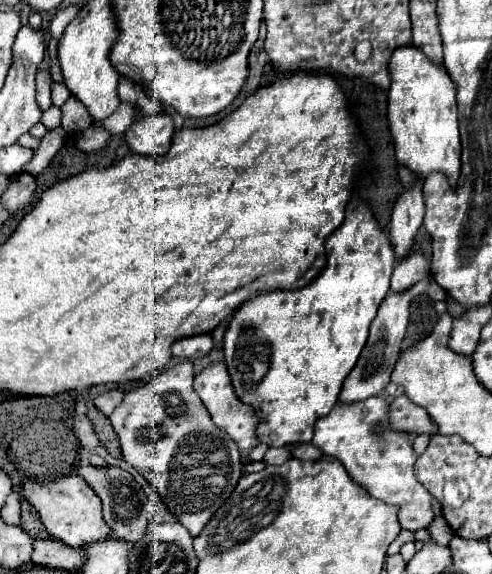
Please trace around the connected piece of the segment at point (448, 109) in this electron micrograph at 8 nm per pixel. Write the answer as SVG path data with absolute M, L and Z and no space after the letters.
M415 45L397 47L389 59L389 129L395 143L399 163L413 173L427 177L433 171L441 171L455 185L459 177L461 141L457 127L457 85L449 77L447 69L429 59Z

